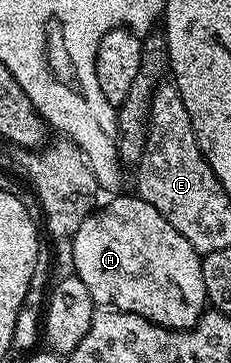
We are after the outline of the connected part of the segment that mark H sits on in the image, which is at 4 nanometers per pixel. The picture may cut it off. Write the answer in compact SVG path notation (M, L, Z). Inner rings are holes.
M138 195L115 197L104 209L96 208L70 240L74 276L89 287L96 306L136 313L166 329L192 329L208 308L203 257Z

